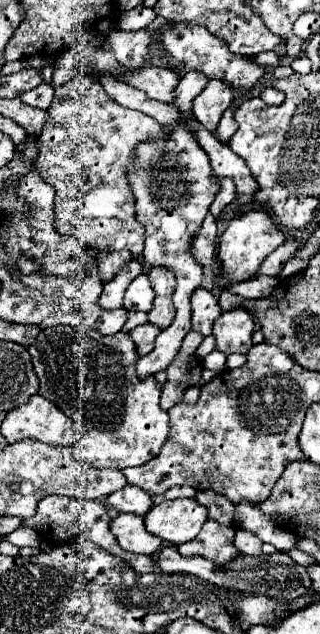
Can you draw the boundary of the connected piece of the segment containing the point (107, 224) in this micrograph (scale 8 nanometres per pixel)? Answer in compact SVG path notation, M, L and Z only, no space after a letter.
M76 75L72 81L56 87L48 113L50 121L38 135L42 149L36 169L56 189L56 231L62 235L70 231L78 241L100 253L128 249L132 257L142 255L144 229L136 221L136 201L128 183L128 171L134 165L136 145L166 139L168 129L152 117L112 101L102 85L88 75Z

